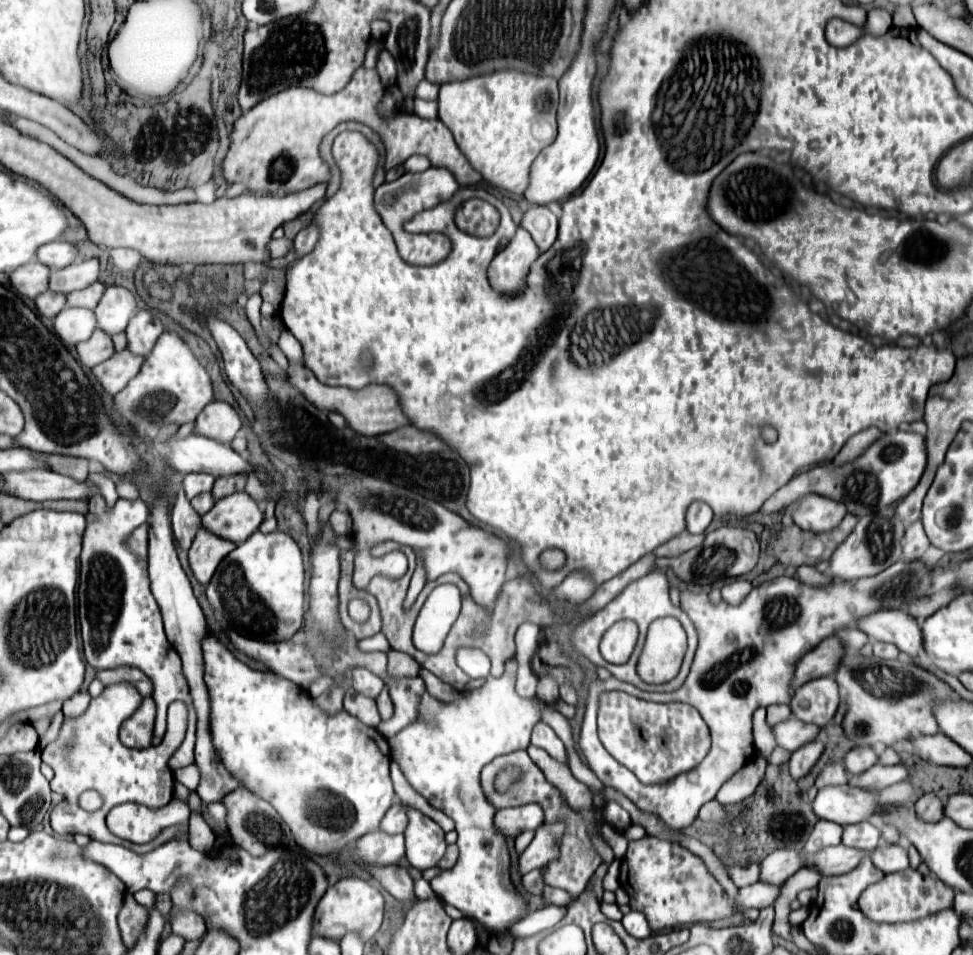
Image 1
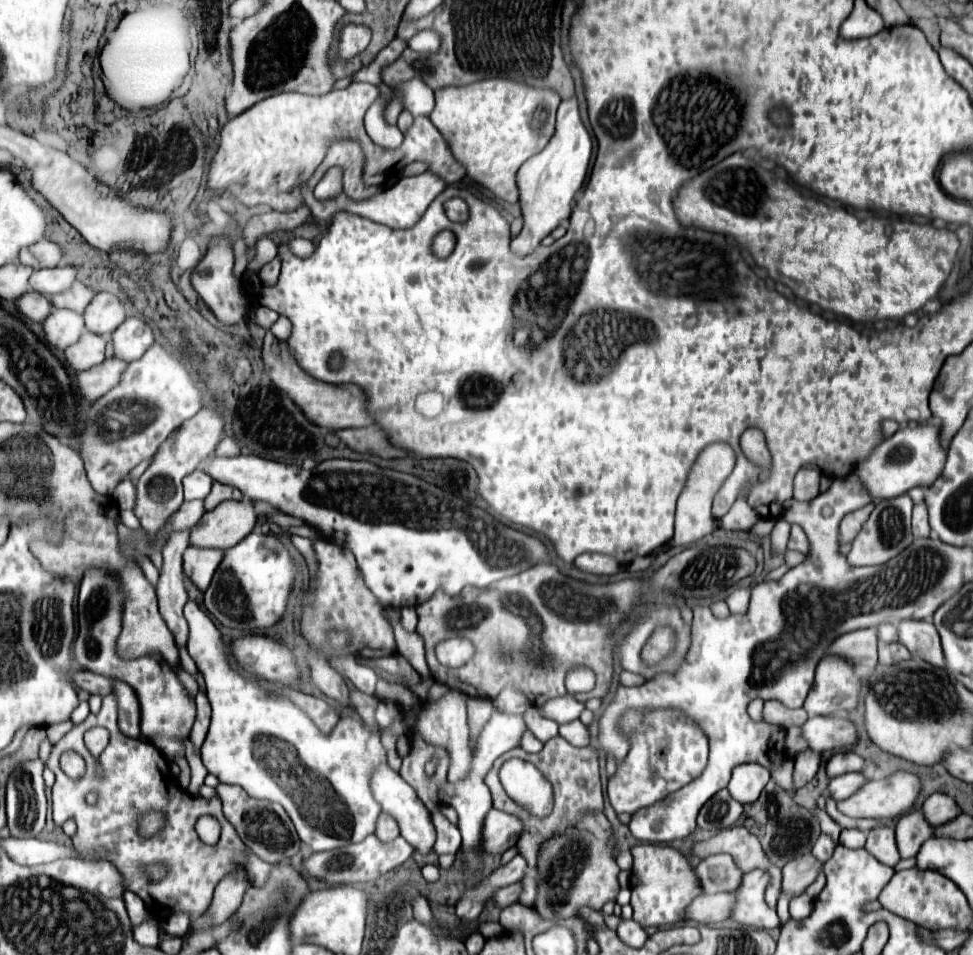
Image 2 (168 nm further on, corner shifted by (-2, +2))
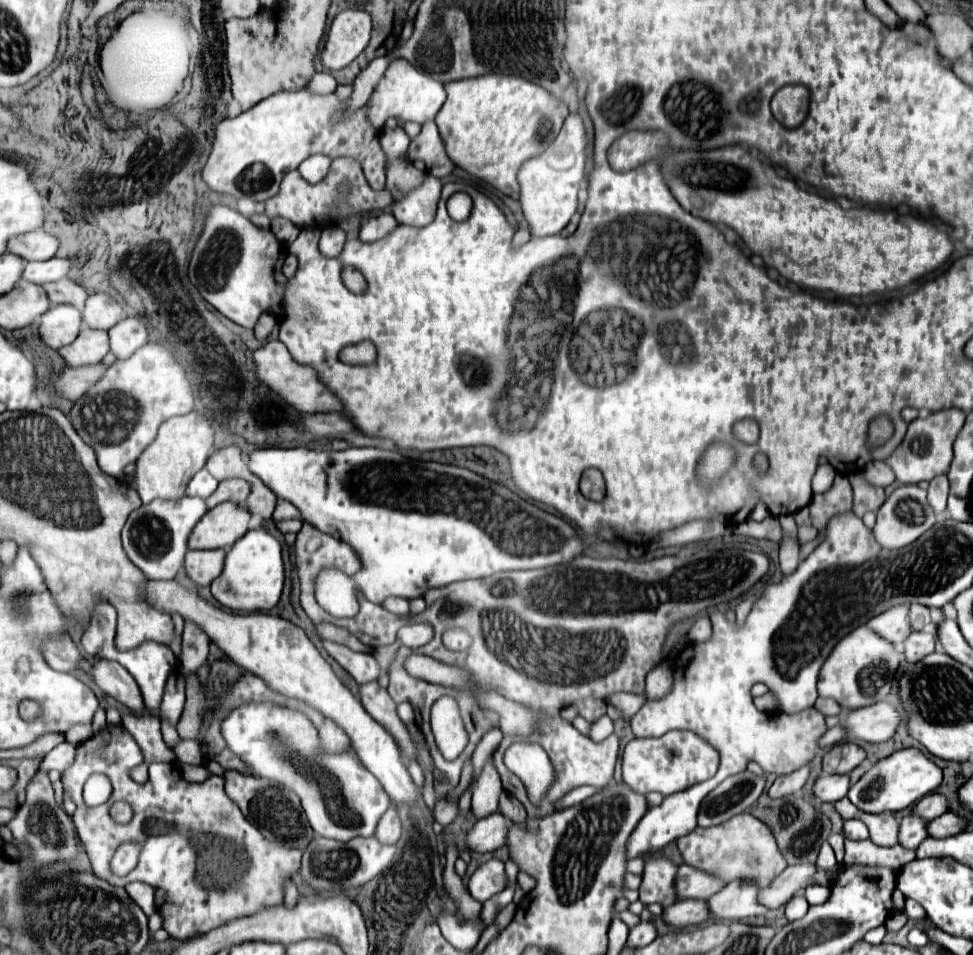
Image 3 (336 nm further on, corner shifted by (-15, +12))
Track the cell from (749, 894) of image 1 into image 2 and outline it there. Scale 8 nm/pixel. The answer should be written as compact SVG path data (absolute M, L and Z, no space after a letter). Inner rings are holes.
M735 892L703 894L699 900L691 904L691 908L687 910L687 918L701 924L719 924L731 918L735 902L737 902Z

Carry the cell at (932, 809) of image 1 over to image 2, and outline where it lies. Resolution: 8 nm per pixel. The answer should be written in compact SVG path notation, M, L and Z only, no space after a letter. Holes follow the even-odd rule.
M921 808L903 814L895 828L897 848L899 848L901 858L915 858L923 840L927 836L933 836L933 832L935 832L935 828L927 822Z

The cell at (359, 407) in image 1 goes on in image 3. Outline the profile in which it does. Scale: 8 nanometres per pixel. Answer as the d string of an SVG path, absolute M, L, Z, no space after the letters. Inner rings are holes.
M270 340L262 348L254 350L252 354L254 362L254 374L260 384L268 386L272 392L276 392L286 404L296 408L298 412L340 412L342 404L340 400L324 386L318 382L316 372L310 366L302 366L290 358L288 348L280 340Z

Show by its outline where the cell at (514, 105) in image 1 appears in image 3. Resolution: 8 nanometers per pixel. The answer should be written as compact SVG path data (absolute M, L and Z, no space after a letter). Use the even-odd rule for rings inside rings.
M486 74L486 76L448 82L448 84L444 84L444 90L446 90L448 98L436 116L436 126L438 126L440 138L446 146L450 160L458 168L466 170L468 174L484 180L498 192L516 200L518 192L520 192L518 180L516 180L520 166L526 160L542 154L552 144L552 140L560 132L560 128L568 116L568 108L558 98L548 94L542 86L528 82L520 76Z

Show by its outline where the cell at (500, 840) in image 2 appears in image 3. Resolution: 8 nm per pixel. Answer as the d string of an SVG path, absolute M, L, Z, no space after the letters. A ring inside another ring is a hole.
M496 812L482 820L476 820L476 824L464 838L464 846L474 852L494 852L506 842L506 832L508 820L500 812Z

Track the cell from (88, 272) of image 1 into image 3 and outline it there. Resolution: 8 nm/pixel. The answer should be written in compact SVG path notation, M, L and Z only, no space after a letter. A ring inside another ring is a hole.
M50 258L46 262L26 262L22 278L28 282L46 284L68 276L68 270L70 270L70 260L64 258Z

